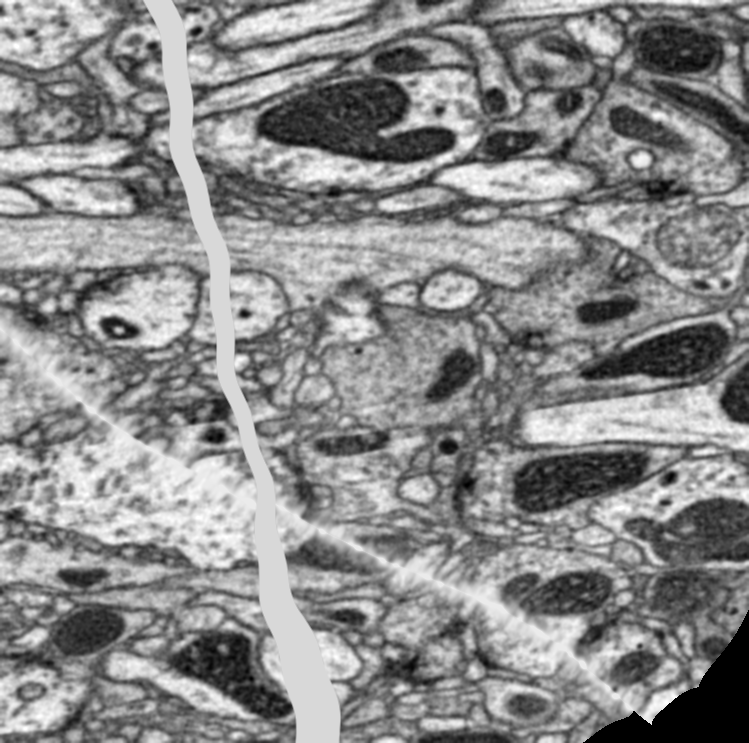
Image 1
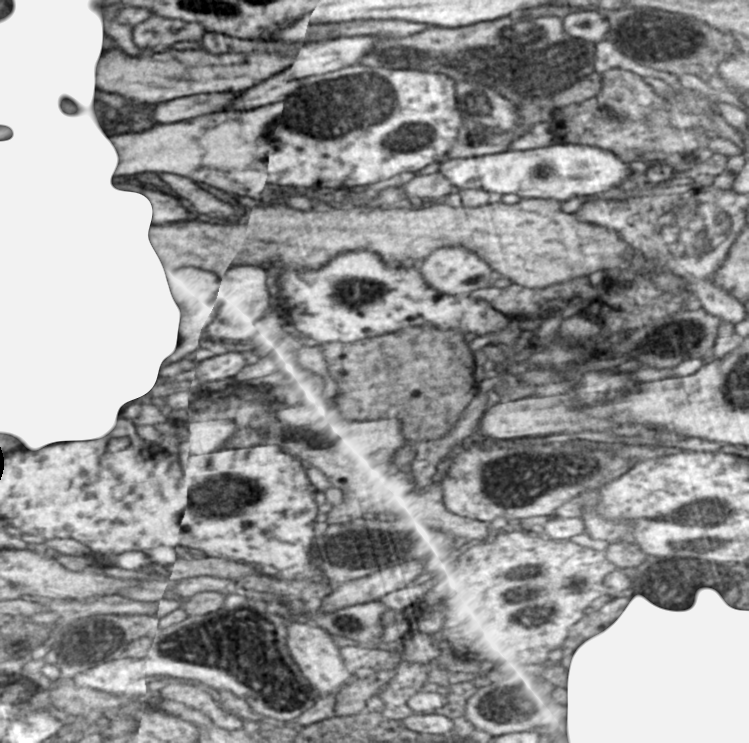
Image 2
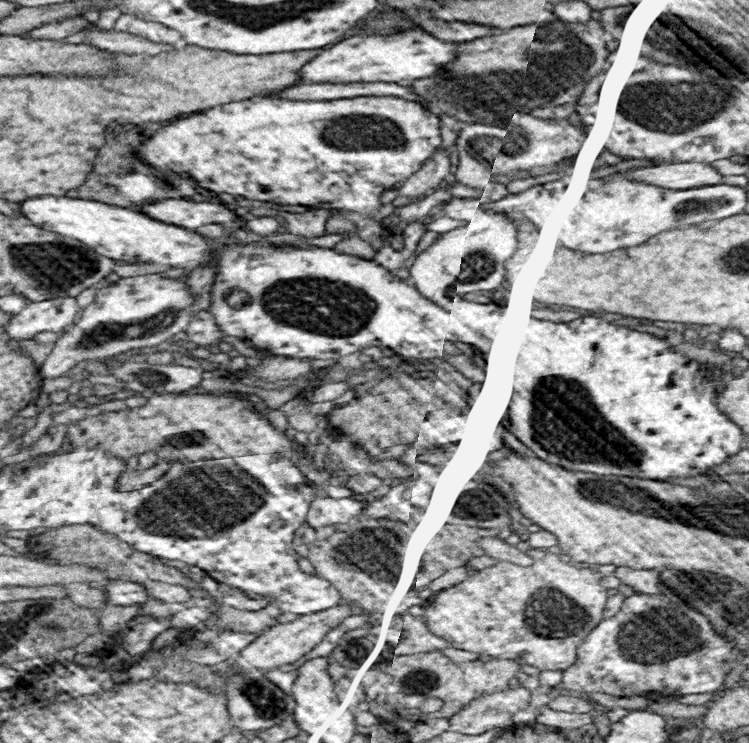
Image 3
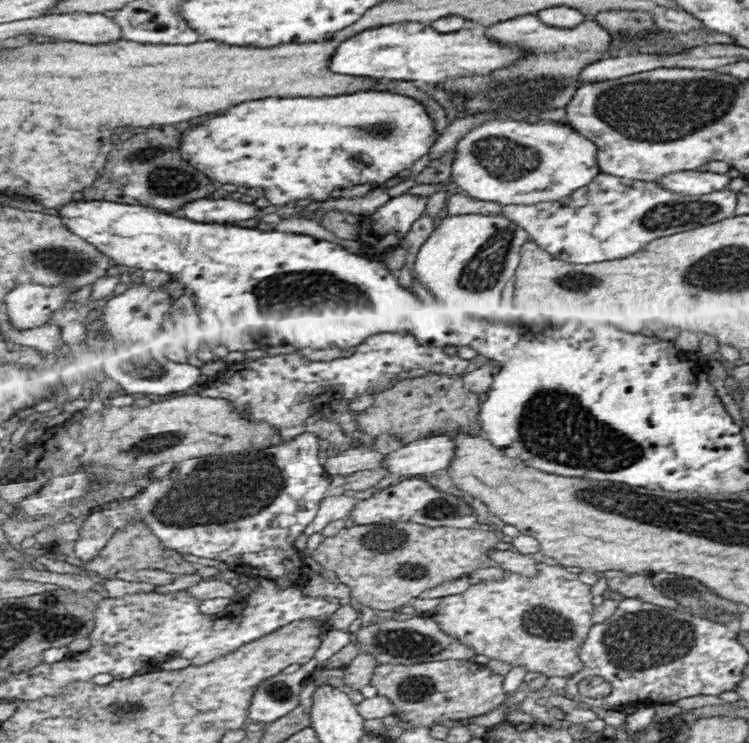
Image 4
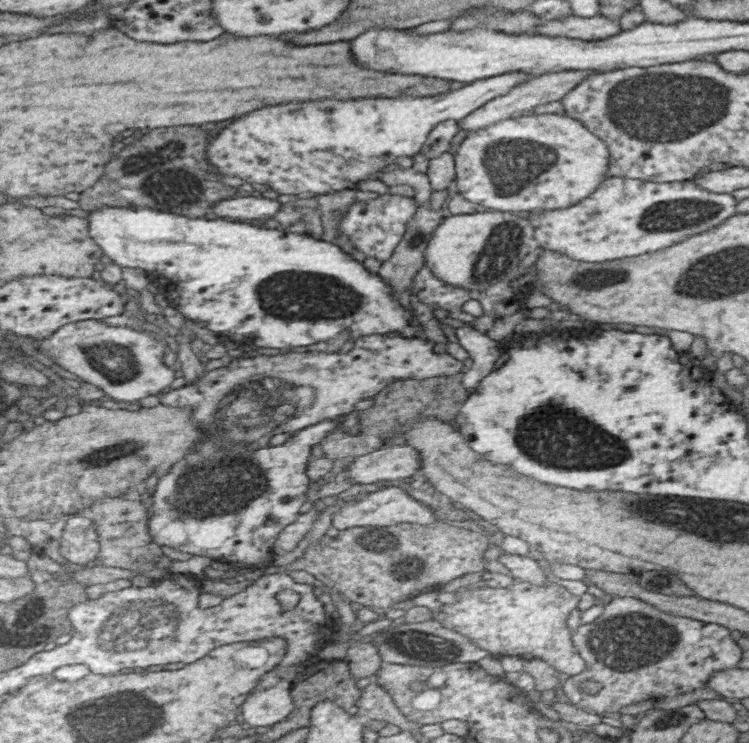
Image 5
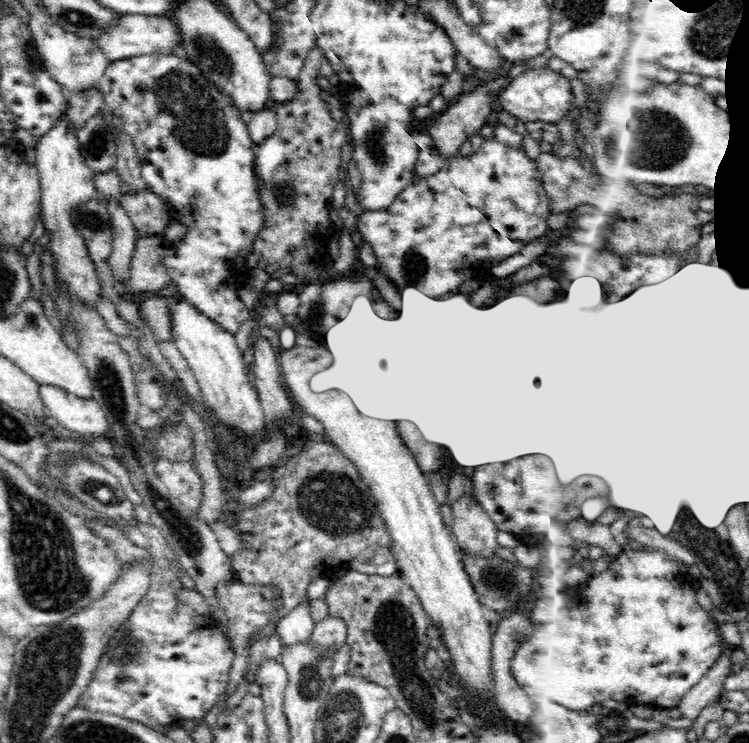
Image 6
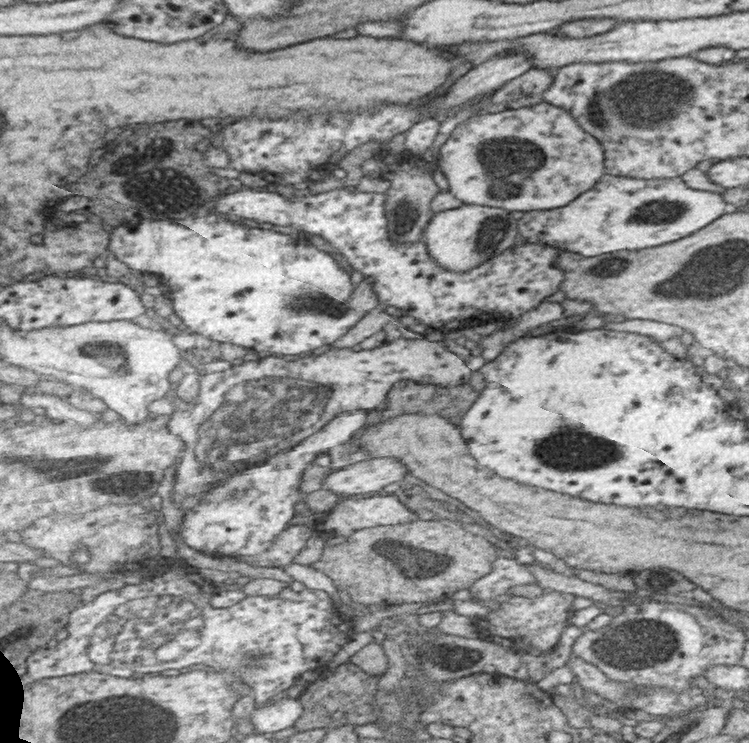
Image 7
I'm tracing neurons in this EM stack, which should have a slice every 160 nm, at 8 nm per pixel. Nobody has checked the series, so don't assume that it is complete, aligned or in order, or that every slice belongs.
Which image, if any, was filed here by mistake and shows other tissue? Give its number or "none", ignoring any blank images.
6

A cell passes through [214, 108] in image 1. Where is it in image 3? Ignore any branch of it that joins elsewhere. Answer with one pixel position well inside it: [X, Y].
[399, 58]

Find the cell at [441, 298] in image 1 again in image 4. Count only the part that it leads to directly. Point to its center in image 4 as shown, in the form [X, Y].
[467, 261]

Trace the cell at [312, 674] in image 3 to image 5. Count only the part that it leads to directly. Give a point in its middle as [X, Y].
[335, 739]

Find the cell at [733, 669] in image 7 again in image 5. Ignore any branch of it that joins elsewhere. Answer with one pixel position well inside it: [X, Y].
[734, 684]

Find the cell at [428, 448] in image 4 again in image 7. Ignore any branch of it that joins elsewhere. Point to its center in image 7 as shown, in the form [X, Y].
[371, 475]

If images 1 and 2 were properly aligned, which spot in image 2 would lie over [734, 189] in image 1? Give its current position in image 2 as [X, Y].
[731, 179]

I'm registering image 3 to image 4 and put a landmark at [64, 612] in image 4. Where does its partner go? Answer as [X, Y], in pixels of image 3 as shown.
[45, 616]

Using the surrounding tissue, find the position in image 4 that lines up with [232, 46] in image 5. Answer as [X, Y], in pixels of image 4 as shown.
[227, 47]

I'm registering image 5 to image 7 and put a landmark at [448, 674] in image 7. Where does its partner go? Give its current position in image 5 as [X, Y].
[437, 670]

